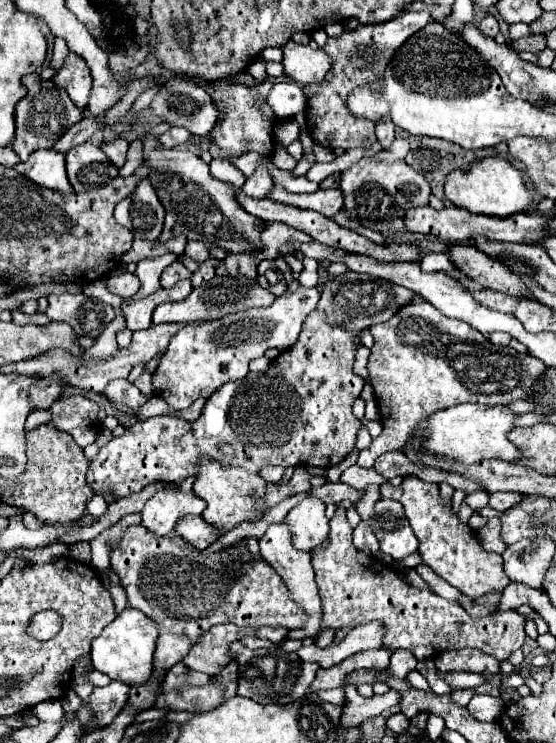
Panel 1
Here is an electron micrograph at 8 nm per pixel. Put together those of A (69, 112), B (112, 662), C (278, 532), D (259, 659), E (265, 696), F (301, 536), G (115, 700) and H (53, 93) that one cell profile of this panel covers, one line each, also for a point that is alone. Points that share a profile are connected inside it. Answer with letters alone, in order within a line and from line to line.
A H
B
C
D E
F
G

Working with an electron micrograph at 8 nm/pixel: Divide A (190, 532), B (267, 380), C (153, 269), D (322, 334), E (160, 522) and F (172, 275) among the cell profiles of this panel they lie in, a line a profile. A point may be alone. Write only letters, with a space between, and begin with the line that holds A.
A
B D
C
E
F

